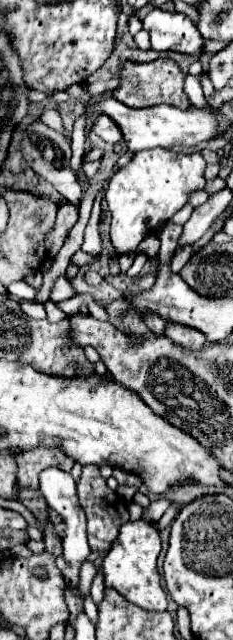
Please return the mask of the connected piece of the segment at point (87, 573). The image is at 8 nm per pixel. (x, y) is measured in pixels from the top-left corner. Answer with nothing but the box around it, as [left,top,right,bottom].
[79,563,97,597]

